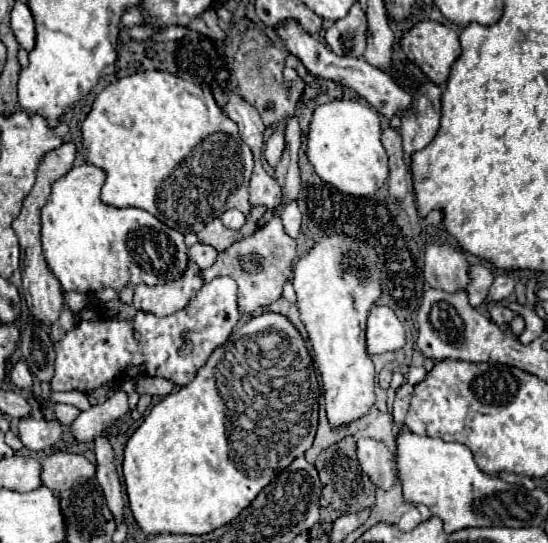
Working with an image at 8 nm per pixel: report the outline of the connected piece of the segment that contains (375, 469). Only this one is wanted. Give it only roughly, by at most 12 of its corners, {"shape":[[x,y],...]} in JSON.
{"shape":[[359,438],[357,460],[377,488],[395,484],[393,452]]}

